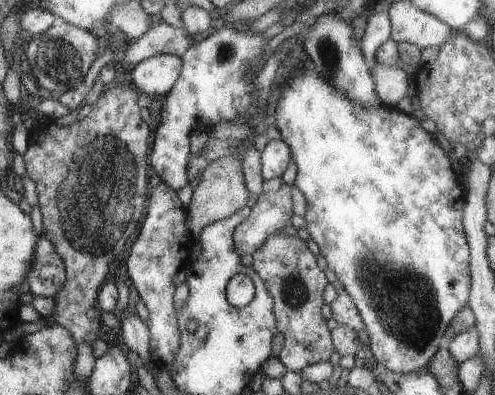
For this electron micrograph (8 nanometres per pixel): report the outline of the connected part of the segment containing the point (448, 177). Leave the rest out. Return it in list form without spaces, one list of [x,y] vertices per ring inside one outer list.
[[[307,70],[305,74],[301,74],[299,78],[291,82],[291,86],[283,94],[283,100],[277,104],[277,128],[281,138],[291,148],[292,158],[297,166],[294,185],[301,189],[308,200],[308,208],[304,216],[308,232],[325,256],[330,269],[335,272],[342,286],[351,294],[351,298],[357,305],[366,326],[369,348],[377,364],[399,374],[419,372],[428,368],[432,363],[433,356],[440,351],[439,344],[441,344],[441,338],[446,336],[449,324],[459,312],[468,306],[470,299],[472,260],[468,233],[464,231],[464,206],[467,203],[468,192],[465,192],[461,184],[462,179],[453,168],[449,154],[441,148],[433,134],[423,129],[417,118],[387,105],[367,108],[365,104],[353,102],[351,98],[347,100],[345,92],[337,92],[337,90],[341,88],[333,88],[333,84],[325,80],[325,76],[319,76],[317,72]]]

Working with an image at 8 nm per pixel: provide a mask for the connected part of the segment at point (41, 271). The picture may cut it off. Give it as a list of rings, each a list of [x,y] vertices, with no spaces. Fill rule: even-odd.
[[[45,236],[39,238],[35,248],[35,262],[27,274],[28,286],[33,296],[53,297],[65,286],[67,271],[53,242]]]

